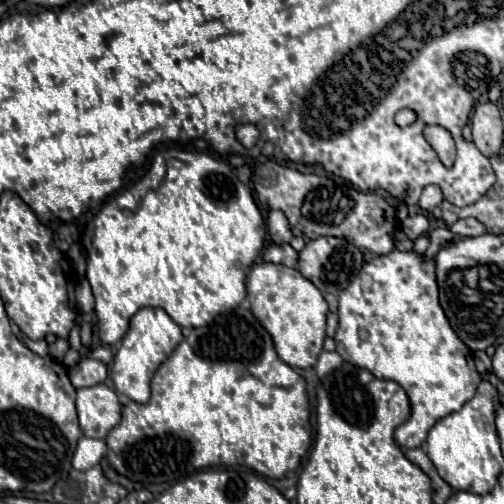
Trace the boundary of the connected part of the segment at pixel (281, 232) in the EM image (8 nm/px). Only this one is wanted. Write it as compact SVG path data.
M271 210L269 212L267 228L269 228L269 236L271 236L273 244L287 244L293 238L289 222L287 222L287 218L285 218L285 214L281 210Z

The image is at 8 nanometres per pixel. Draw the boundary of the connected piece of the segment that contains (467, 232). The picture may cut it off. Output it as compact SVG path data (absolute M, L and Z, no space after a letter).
M463 218L463 220L457 220L455 224L449 226L449 230L457 236L479 236L479 234L485 234L485 226L475 220L475 218Z

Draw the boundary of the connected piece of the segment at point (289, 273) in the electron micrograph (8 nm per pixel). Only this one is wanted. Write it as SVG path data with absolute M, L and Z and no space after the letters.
M263 262L251 266L247 274L247 296L251 312L273 336L279 358L293 368L313 368L323 350L325 318L329 312L321 290L295 268Z

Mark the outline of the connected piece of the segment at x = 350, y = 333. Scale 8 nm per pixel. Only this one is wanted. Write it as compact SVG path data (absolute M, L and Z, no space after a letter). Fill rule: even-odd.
M393 250L367 262L353 284L339 294L339 328L335 334L335 344L345 362L365 368L377 378L395 380L407 392L411 402L411 418L395 430L397 444L405 448L419 448L425 442L429 428L443 416L457 412L465 402L469 402L481 382L471 350L457 338L453 328L449 328L449 322L439 306L433 262L423 262L421 254L415 254L413 250ZM359 332L367 332L367 340L361 340Z

